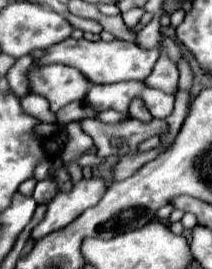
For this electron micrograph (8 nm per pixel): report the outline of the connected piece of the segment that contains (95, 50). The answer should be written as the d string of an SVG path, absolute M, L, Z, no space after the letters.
M66 38L50 48L44 50L40 58L34 60L34 66L46 66L46 64L64 64L80 70L90 82L94 84L114 84L114 82L126 82L126 80L140 80L144 82L154 64L158 60L158 50L142 50L134 42L126 40L114 40L114 42L90 42L90 40L74 40Z

